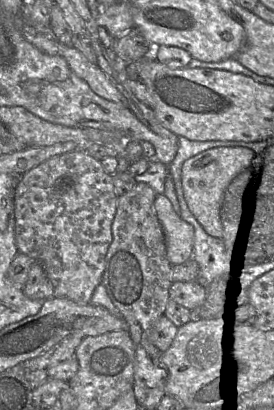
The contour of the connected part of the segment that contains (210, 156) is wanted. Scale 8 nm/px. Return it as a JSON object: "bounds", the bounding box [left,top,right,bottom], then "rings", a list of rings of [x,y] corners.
{"bounds":[182,147,253,239],"rings":[[[215,147],[190,157],[182,164],[184,199],[190,212],[210,236],[221,239],[223,228],[220,208],[225,189],[231,178],[252,160],[253,155],[244,147]]]}

